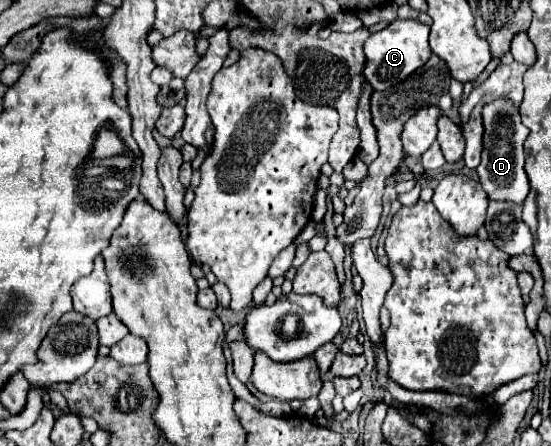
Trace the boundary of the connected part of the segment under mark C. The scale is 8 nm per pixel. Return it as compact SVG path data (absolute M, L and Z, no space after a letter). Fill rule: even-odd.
M395 19L391 25L385 29L373 33L365 41L365 79L375 91L385 91L399 81L403 81L409 73L425 65L425 61L431 57L431 47L429 47L429 27L419 23L419 21L407 21L407 19Z

